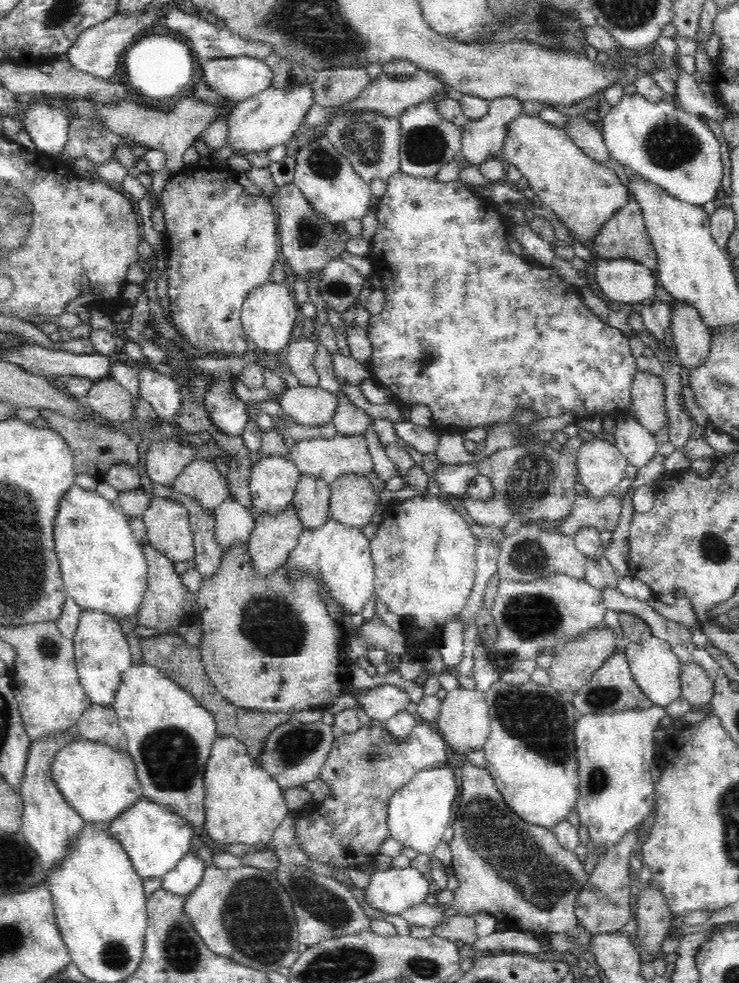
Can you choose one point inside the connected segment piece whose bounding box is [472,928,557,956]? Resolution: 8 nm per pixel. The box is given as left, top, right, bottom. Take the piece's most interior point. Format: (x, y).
(521, 942)

